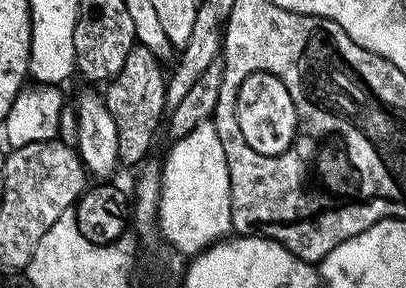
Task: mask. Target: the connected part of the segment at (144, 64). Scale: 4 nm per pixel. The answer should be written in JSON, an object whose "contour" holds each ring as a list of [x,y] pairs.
{"contour":[[[133,46],[120,73],[107,85],[106,103],[114,118],[114,126],[118,126],[118,154],[121,165],[136,166],[149,159],[151,152],[148,151],[152,148],[152,139],[159,128],[161,131],[162,121],[166,116],[166,76],[165,73],[160,73],[159,67],[161,68],[161,65],[149,48]]]}

